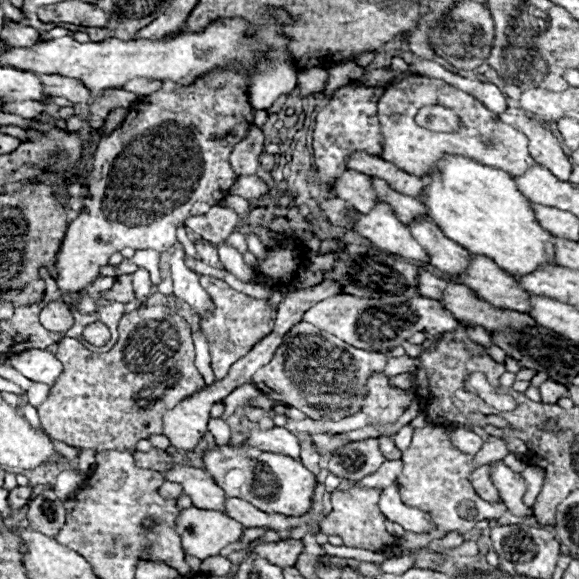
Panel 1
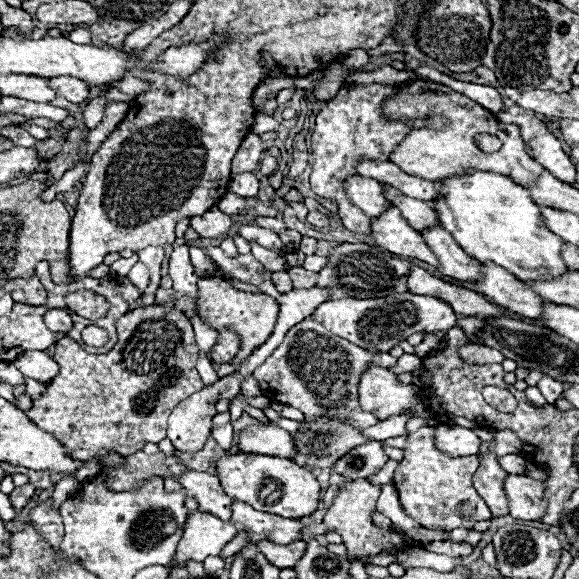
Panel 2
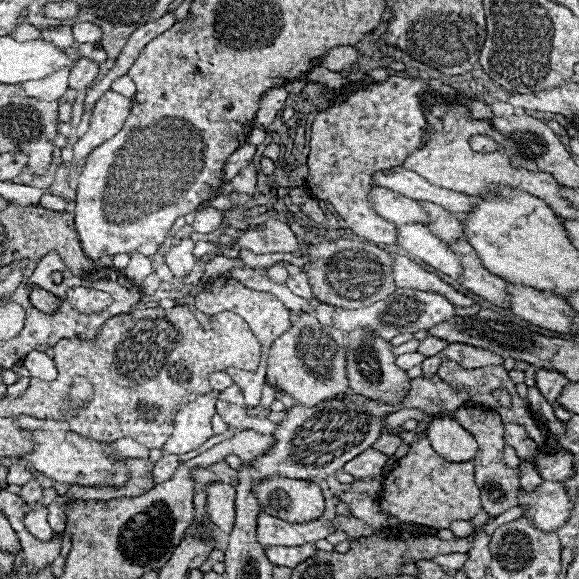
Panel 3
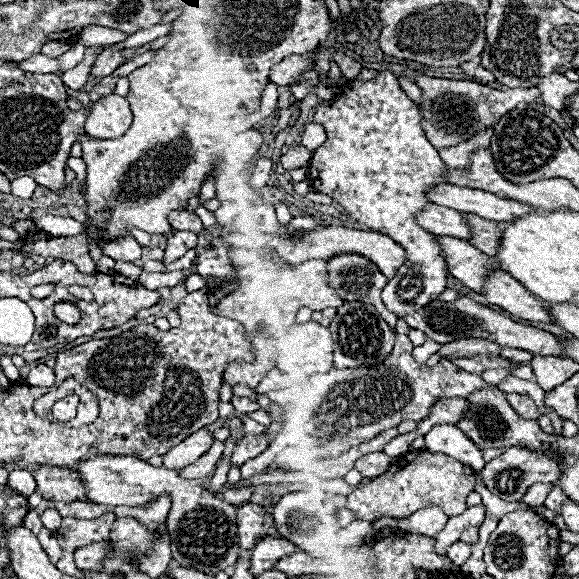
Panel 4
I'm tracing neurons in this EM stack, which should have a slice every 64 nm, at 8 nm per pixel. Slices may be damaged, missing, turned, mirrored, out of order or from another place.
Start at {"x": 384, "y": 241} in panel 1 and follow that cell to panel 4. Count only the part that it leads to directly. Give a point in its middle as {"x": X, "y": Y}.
{"x": 468, "y": 264}

